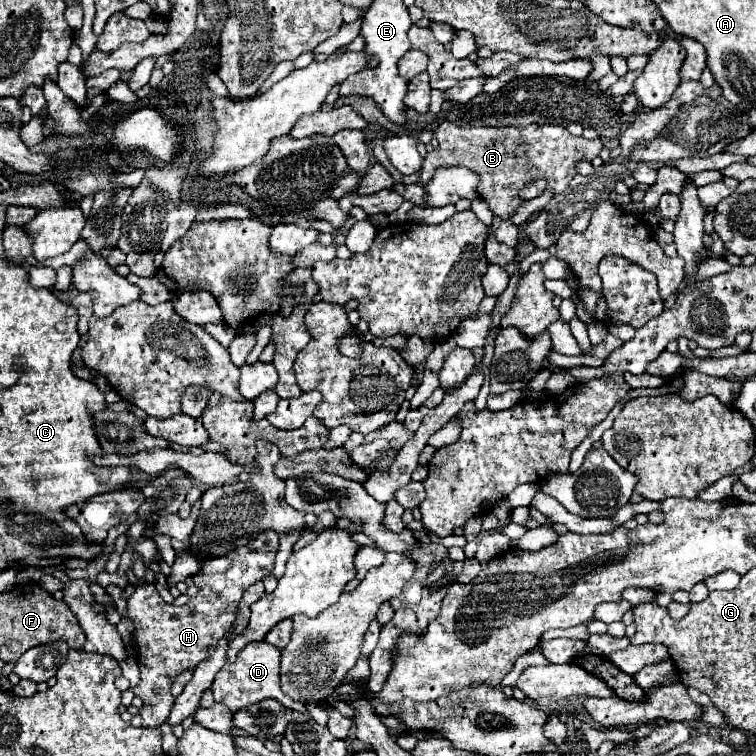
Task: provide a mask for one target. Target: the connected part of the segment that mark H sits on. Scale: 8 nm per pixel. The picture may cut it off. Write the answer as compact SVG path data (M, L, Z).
M261 531L249 545L229 551L225 557L209 559L203 565L205 568L202 567L201 571L192 576L194 584L199 588L197 595L201 596L191 597L187 605L181 607L167 605L151 585L137 587L135 593L127 599L127 617L135 625L133 637L141 669L141 681L133 689L133 693L143 701L143 707L139 709L143 719L141 727L161 727L167 721L175 701L171 695L171 683L183 669L197 667L197 663L207 657L209 647L217 645L217 641L227 635L243 591L273 571L277 549L277 533Z

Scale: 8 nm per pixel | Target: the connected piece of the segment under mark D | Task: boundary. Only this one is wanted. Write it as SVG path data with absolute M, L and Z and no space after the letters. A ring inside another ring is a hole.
M261 641L261 643L253 643L253 645L247 645L239 655L237 655L237 661L231 663L231 665L223 665L221 671L217 673L215 681L213 681L213 695L215 695L215 701L217 703L223 703L225 707L229 707L233 713L239 711L241 707L249 707L253 703L259 703L267 697L273 697L277 699L281 705L285 707L291 707L295 711L310 717L309 712L305 704L300 701L289 699L287 695L283 695L281 687L279 687L279 649Z

